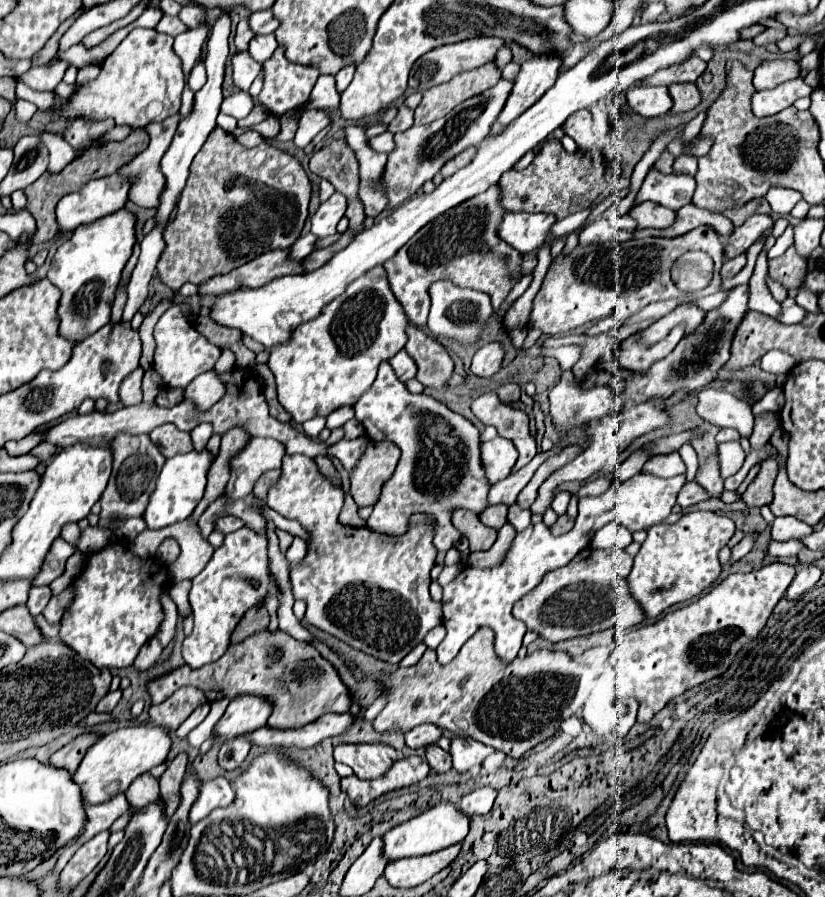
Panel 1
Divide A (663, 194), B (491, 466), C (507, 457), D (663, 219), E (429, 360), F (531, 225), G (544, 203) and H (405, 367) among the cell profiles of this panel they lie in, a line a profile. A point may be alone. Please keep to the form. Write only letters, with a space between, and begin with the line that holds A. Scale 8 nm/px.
A
B C
D
E
F
G
H

